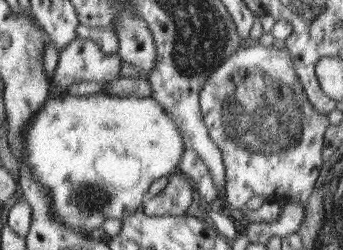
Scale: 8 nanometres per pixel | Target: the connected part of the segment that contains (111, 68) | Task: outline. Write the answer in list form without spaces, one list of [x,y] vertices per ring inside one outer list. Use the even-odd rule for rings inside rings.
[[[77,38],[58,54],[59,61],[52,76],[47,75],[51,85],[67,88],[74,83],[86,81],[111,83],[119,78],[121,58],[103,53],[90,39]]]

